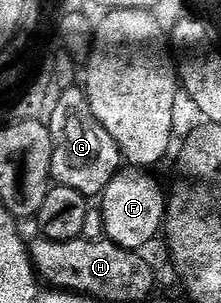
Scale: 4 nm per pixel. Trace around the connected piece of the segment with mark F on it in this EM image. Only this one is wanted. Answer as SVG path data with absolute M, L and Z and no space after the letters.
M121 169L109 181L101 196L103 213L103 234L127 251L142 252L146 243L160 238L167 218L168 196L163 195L163 187L143 169Z

